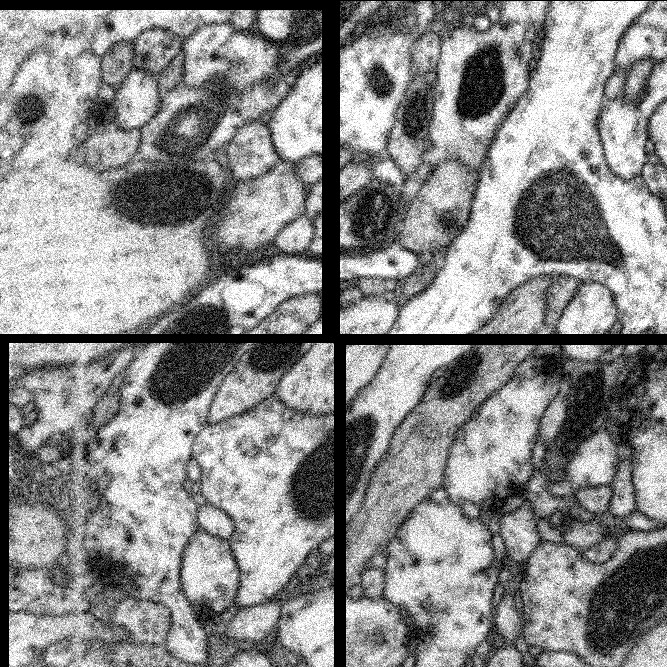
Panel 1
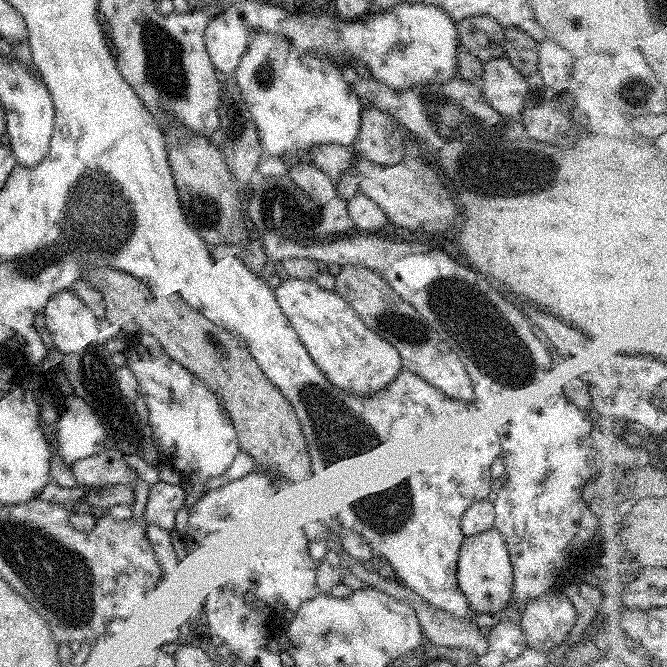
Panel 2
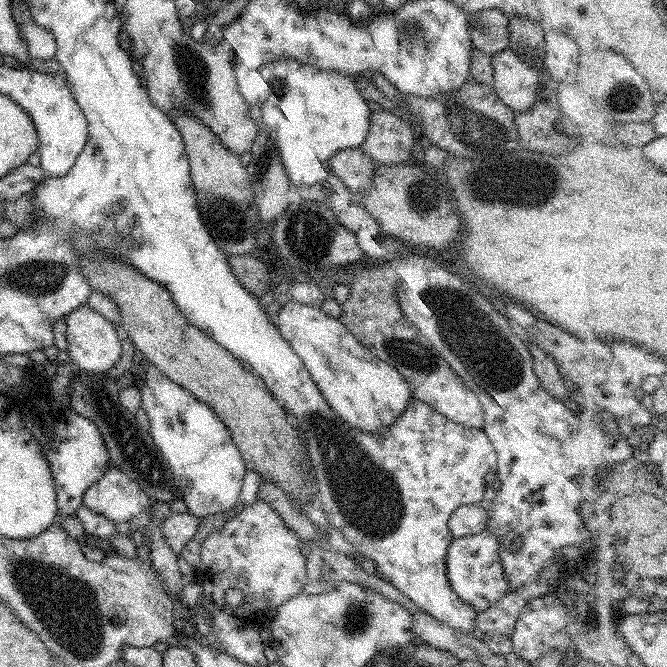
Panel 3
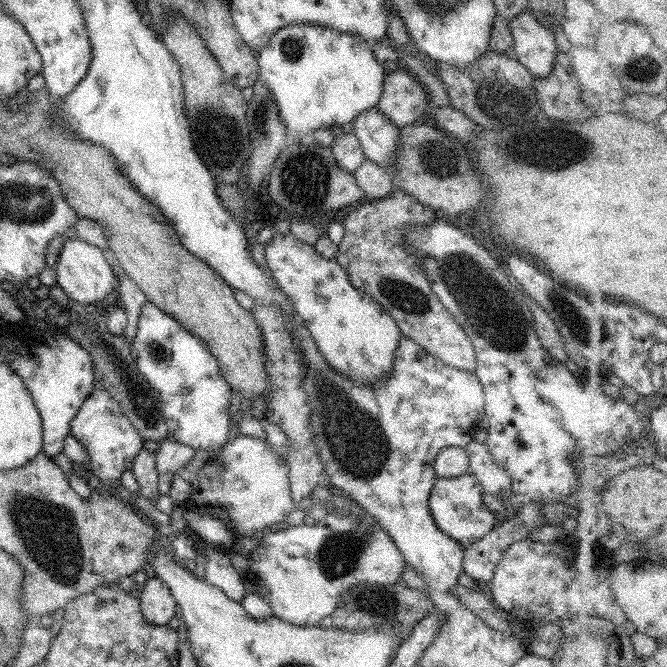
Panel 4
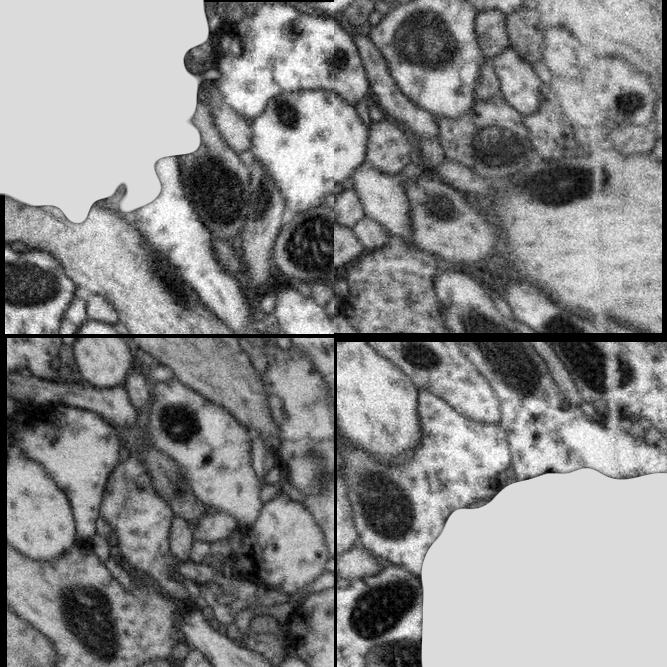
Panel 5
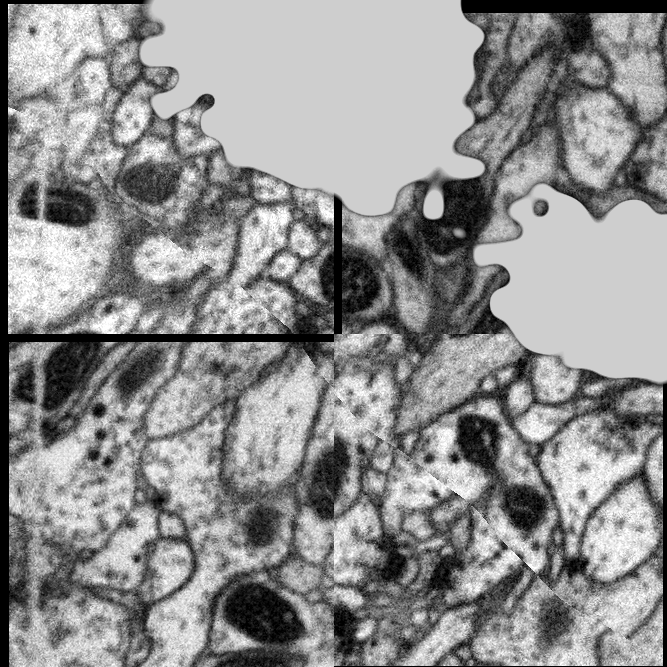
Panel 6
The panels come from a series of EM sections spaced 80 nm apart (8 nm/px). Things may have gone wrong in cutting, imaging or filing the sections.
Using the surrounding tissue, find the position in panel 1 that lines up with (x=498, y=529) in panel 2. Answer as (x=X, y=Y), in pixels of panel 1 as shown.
(x=193, y=533)

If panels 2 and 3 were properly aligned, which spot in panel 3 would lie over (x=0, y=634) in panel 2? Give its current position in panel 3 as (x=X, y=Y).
(x=7, y=662)

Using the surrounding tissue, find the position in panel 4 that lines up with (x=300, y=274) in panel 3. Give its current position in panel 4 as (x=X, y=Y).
(x=295, y=209)

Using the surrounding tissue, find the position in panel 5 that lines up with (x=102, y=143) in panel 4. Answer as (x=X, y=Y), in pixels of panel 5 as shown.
(x=107, y=217)

